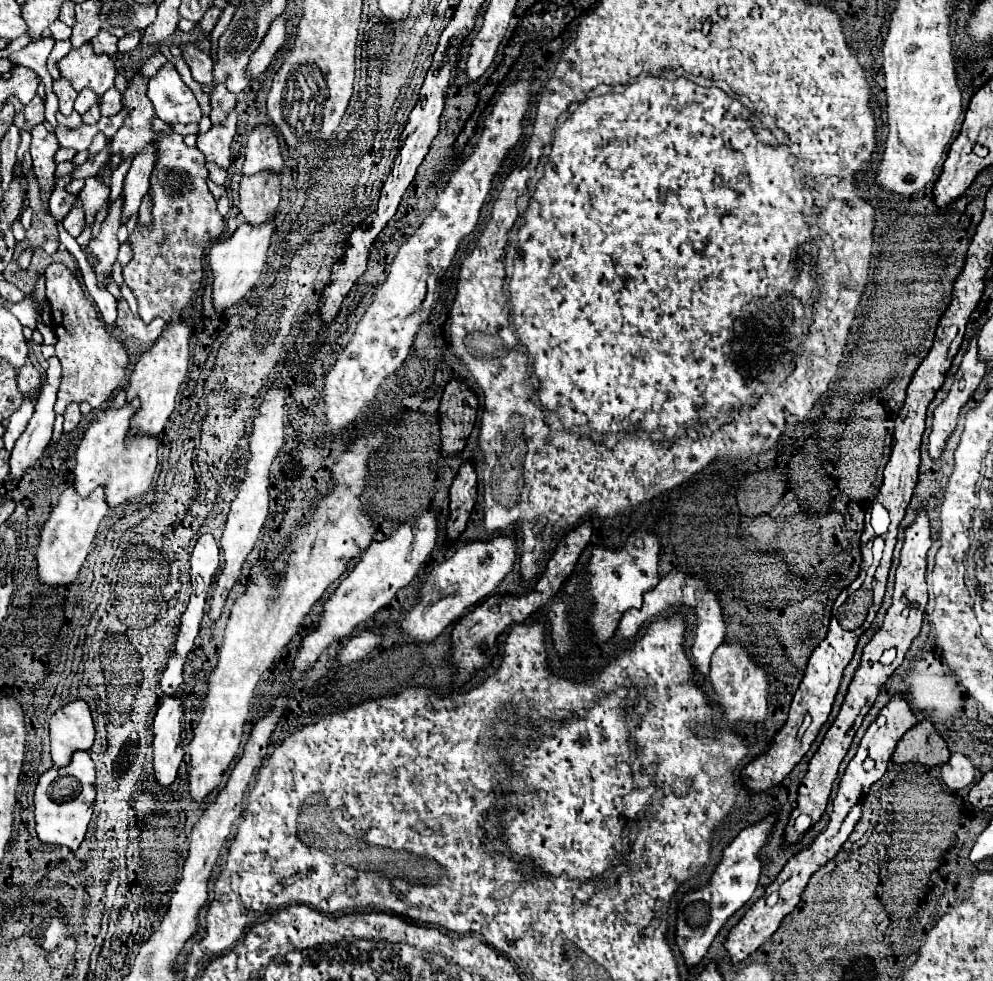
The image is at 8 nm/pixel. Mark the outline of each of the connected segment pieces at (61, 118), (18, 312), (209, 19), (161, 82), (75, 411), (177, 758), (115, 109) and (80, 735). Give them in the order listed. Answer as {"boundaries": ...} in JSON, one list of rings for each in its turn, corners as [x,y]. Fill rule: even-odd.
{"boundaries":[[[[57,112],[55,118],[57,118],[57,122],[59,122],[61,126],[67,126],[67,128],[77,128],[77,126],[81,126],[81,116],[79,116],[77,112],[73,112],[71,116],[64,116],[61,112]]],[[[25,298],[23,302],[15,304],[15,306],[13,306],[13,314],[17,316],[17,320],[19,320],[23,326],[29,326],[29,328],[35,328],[35,326],[37,326],[37,322],[35,322],[37,312],[35,312],[35,306],[33,306],[31,298]]],[[[211,8],[211,10],[207,10],[205,12],[205,16],[203,16],[203,20],[201,20],[201,28],[203,28],[203,32],[211,32],[213,30],[213,26],[217,24],[217,20],[219,20],[219,14],[221,14],[221,8]]],[[[171,62],[161,66],[159,72],[149,78],[147,96],[153,102],[155,114],[167,124],[201,120],[201,108],[195,100],[195,94],[185,86]]],[[[69,404],[67,406],[67,410],[65,410],[65,422],[63,422],[63,428],[65,428],[65,432],[71,432],[77,424],[79,424],[79,420],[81,420],[81,412],[79,412],[79,404]]],[[[165,696],[163,698],[163,704],[159,706],[157,714],[155,714],[155,720],[153,720],[153,776],[157,780],[159,786],[163,788],[169,788],[175,778],[177,778],[177,768],[183,760],[183,746],[181,746],[181,736],[183,736],[183,718],[185,718],[185,712],[183,712],[183,700],[181,696]]],[[[109,88],[101,100],[101,114],[115,116],[121,110],[121,92],[117,88]]],[[[75,700],[59,708],[49,722],[51,758],[55,766],[67,766],[73,752],[89,750],[95,738],[95,726],[87,702]]]]}

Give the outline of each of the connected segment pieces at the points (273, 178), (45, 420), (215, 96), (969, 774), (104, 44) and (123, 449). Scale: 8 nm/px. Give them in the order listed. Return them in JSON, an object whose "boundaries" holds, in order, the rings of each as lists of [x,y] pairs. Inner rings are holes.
{"boundaries":[[[[257,172],[255,176],[243,176],[241,178],[241,186],[239,186],[239,212],[243,214],[243,218],[249,224],[263,224],[265,220],[273,218],[273,214],[277,212],[277,204],[279,204],[279,196],[281,194],[281,182],[279,182],[279,174],[275,172]]],[[[51,358],[47,374],[45,374],[45,384],[41,386],[41,392],[37,398],[35,414],[27,422],[23,434],[19,436],[11,452],[11,462],[9,462],[11,482],[17,482],[23,476],[23,472],[41,458],[45,446],[51,442],[51,432],[53,432],[53,422],[55,422],[53,404],[57,400],[59,380],[61,380],[61,364],[57,358]]],[[[215,84],[213,92],[211,92],[211,122],[219,124],[227,118],[229,110],[235,108],[235,94],[229,92],[223,84]]],[[[951,754],[949,762],[945,766],[941,766],[943,782],[951,792],[957,792],[957,790],[969,786],[973,782],[973,774],[975,774],[975,768],[973,768],[971,760],[963,754]]],[[[103,30],[91,40],[91,46],[93,46],[95,54],[107,54],[107,56],[117,54],[117,38]]],[[[139,400],[127,402],[121,408],[109,406],[85,432],[77,448],[75,466],[75,490],[81,496],[87,496],[97,486],[105,486],[107,502],[115,508],[133,496],[141,496],[149,488],[157,466],[159,440],[143,434],[129,434],[129,418],[133,418],[137,410]]]]}

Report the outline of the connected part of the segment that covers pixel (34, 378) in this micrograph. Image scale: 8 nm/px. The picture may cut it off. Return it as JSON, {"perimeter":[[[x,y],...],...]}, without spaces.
{"perimeter":[[[27,362],[25,368],[21,368],[21,370],[17,372],[17,386],[19,386],[19,390],[21,390],[23,394],[25,394],[29,388],[35,388],[35,386],[41,386],[41,384],[43,384],[41,374],[39,374],[37,368],[33,368],[31,362]]]}

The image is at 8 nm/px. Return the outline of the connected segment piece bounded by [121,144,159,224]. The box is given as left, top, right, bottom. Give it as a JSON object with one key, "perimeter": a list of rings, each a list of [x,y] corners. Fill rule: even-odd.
{"perimeter":[[[149,144],[147,148],[143,148],[143,152],[139,152],[133,158],[131,170],[125,176],[123,182],[123,196],[125,196],[125,204],[123,204],[123,224],[127,222],[129,216],[137,214],[143,196],[149,192],[149,178],[155,166],[155,156],[159,156],[159,152],[155,152],[155,144]]]}

